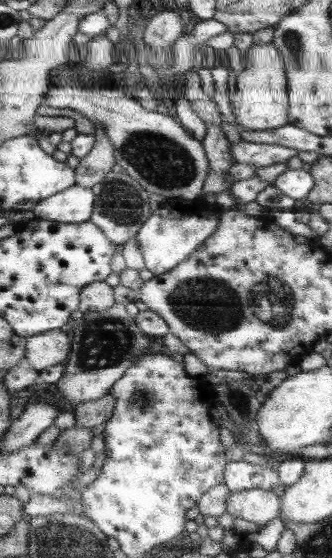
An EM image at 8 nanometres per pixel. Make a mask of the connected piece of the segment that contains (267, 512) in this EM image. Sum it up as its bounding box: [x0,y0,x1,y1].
[228,488,282,525]

